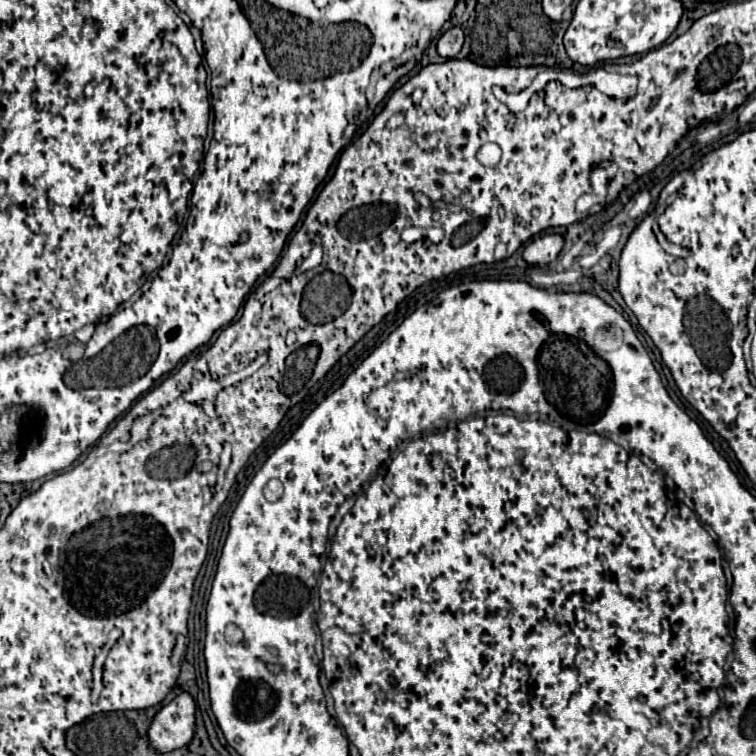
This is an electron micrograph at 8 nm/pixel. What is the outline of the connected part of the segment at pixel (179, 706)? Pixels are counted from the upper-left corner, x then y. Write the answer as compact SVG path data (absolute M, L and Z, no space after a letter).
M178 694L152 720L148 730L150 744L156 750L176 750L189 744L196 727L194 700L190 694Z

